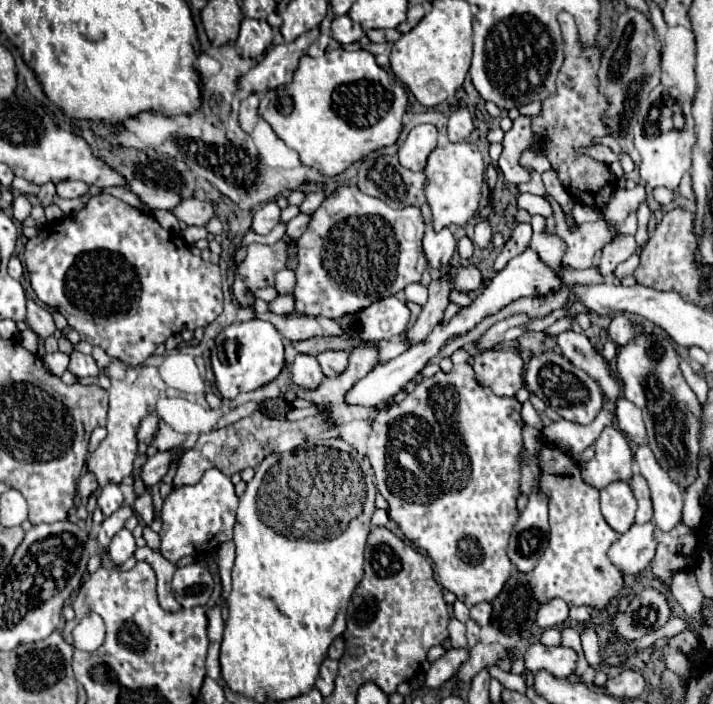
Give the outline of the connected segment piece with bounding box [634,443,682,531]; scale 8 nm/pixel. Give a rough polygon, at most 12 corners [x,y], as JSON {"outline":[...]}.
{"outline":[[648,445],[634,459],[654,503],[654,525],[680,525],[682,491],[660,469]]}

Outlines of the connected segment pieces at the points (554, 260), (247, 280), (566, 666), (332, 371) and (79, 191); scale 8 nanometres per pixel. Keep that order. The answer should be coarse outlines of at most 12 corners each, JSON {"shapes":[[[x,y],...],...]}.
{"shapes":[[[534,215],[530,247],[556,271],[562,271],[564,243],[544,233],[544,217]],[[250,243],[234,275],[240,305],[248,291],[274,285],[286,243]],[[536,643],[524,653],[532,673],[544,667],[570,677],[578,655],[570,647]],[[346,351],[318,353],[324,375],[334,377],[348,365]],[[60,181],[58,197],[72,199],[88,191],[84,181]]]}

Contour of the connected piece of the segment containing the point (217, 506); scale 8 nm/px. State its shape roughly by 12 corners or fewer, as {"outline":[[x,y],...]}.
{"outline":[[220,469],[162,503],[164,559],[232,539],[238,497]]}

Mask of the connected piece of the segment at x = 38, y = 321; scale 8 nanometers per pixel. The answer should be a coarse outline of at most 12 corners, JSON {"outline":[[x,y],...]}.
{"outline":[[28,301],[26,323],[40,339],[54,335],[52,313]]}

